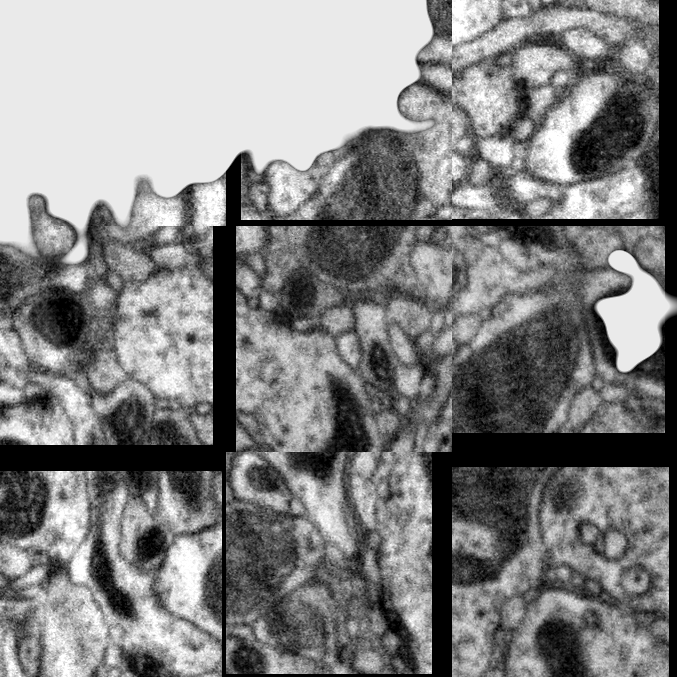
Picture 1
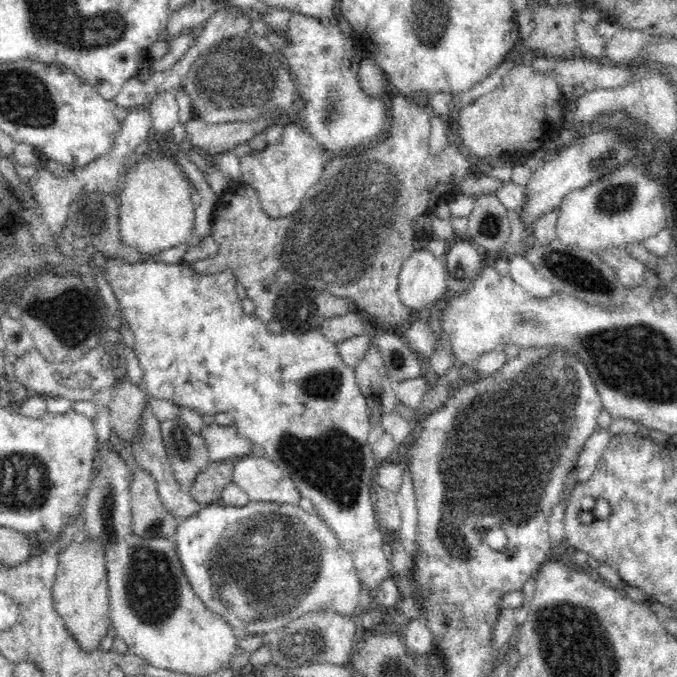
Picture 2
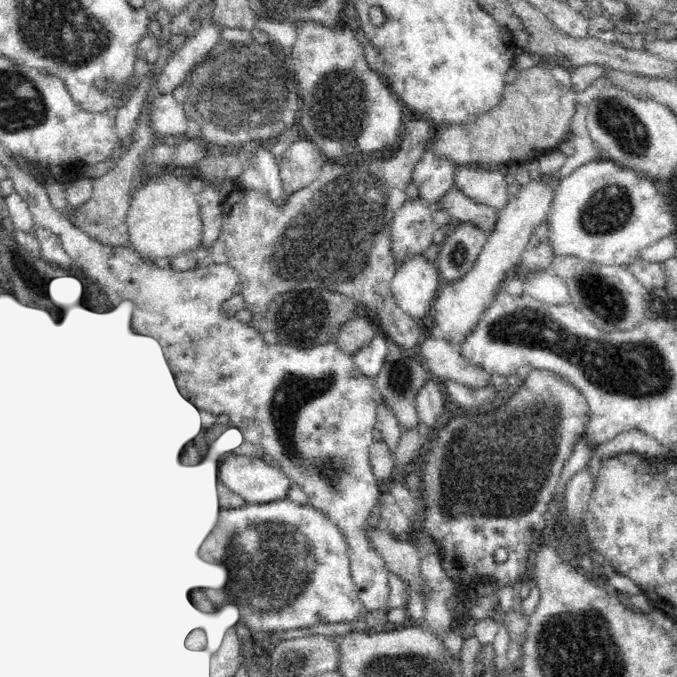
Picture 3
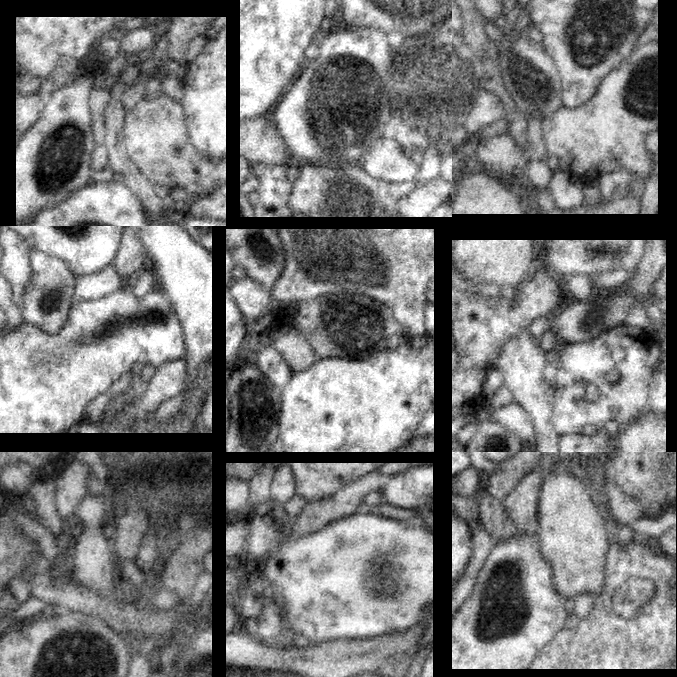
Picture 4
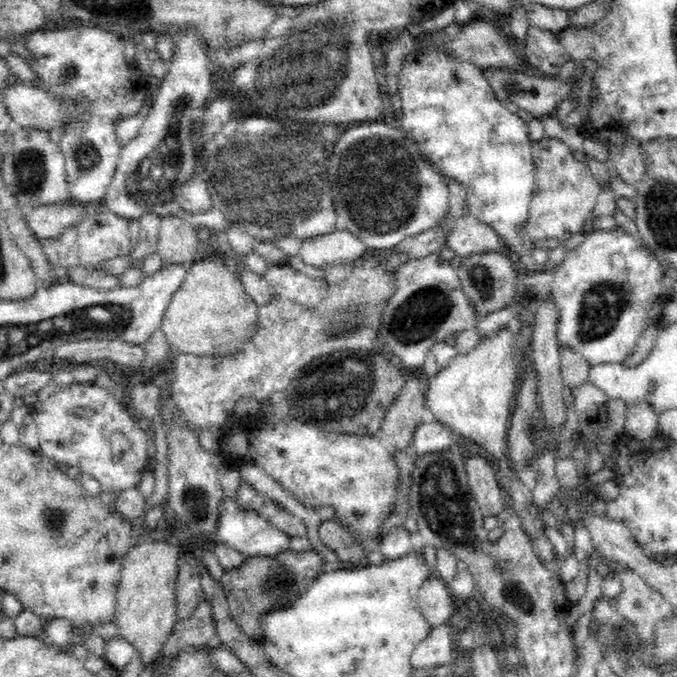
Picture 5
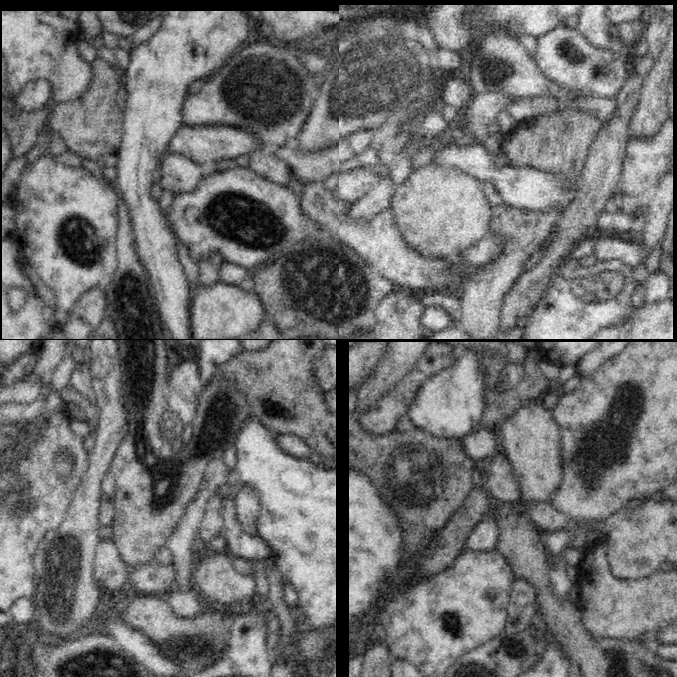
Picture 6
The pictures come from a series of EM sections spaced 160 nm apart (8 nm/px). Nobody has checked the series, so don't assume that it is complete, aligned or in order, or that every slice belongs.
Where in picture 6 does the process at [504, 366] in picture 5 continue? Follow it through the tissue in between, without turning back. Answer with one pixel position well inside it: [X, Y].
[217, 313]

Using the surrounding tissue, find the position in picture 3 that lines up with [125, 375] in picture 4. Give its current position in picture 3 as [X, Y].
[537, 394]

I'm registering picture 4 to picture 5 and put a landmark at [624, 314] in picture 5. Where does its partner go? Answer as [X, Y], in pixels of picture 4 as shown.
[65, 236]

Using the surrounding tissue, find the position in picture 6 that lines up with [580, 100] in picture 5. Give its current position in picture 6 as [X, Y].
[67, 18]

